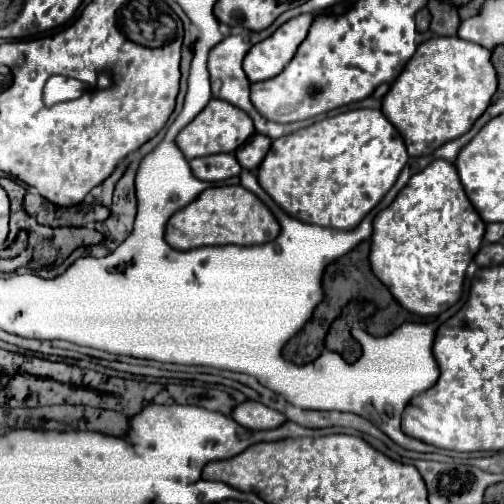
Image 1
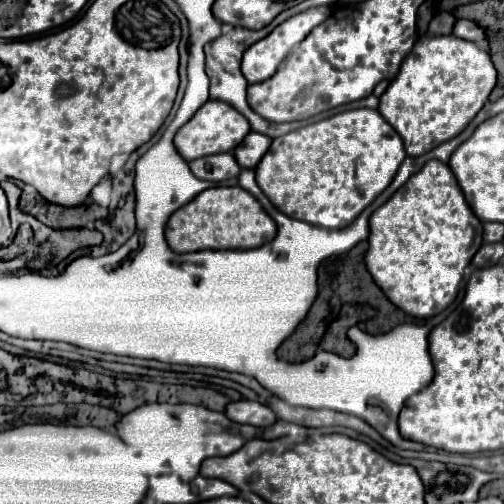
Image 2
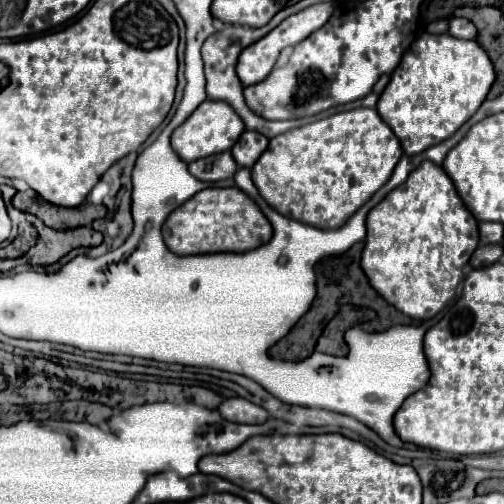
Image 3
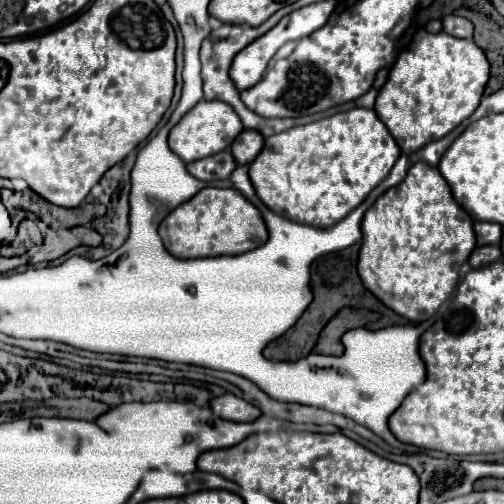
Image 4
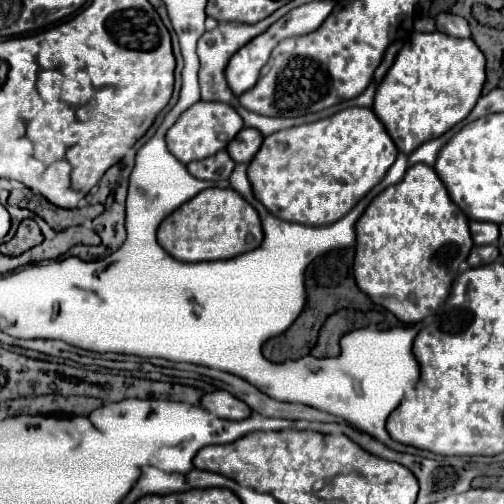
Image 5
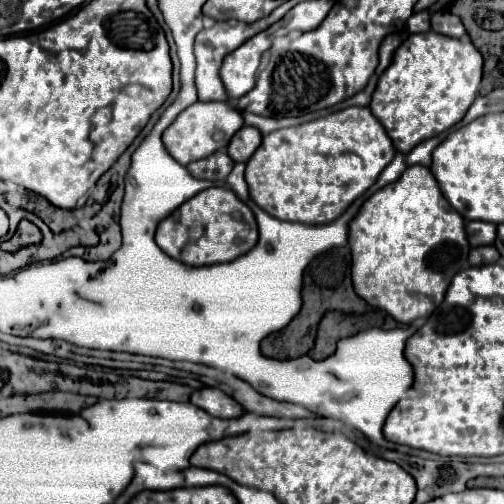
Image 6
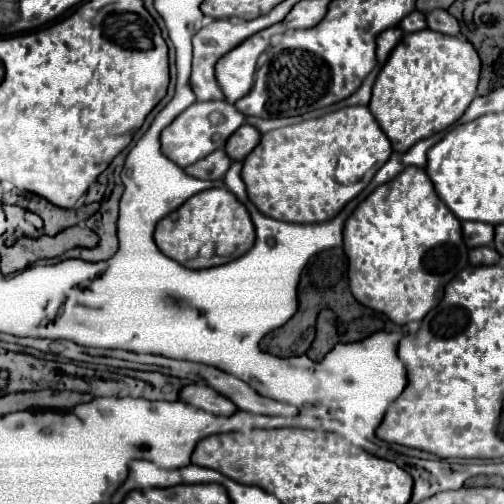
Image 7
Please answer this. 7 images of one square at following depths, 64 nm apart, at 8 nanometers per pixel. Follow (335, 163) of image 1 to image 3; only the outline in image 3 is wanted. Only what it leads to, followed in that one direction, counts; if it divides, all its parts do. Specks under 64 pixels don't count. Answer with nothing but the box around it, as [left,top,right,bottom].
[252,108,402,228]

